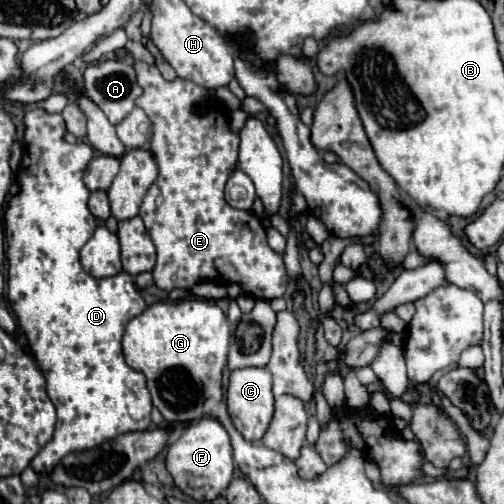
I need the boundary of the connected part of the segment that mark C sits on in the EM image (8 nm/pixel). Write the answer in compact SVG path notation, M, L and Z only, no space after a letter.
M240 368L230 374L228 394L226 394L228 414L236 426L236 430L248 442L260 442L266 434L272 414L274 414L274 396L272 396L272 376L266 368Z

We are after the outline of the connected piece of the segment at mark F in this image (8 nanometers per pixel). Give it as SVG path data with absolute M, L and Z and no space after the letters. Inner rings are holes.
M206 416L200 422L188 426L188 430L168 446L166 468L174 476L176 486L192 496L198 502L212 502L218 498L234 478L234 460L228 432L220 424L220 420Z

